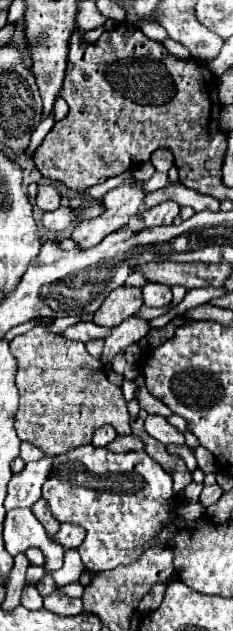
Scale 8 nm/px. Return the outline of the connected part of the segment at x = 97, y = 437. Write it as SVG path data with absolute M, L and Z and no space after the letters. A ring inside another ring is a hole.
M102 426L102 428L98 428L98 430L94 432L92 444L94 444L94 446L106 446L106 444L110 444L116 436L118 436L118 434L116 434L116 430L114 430L112 426Z

